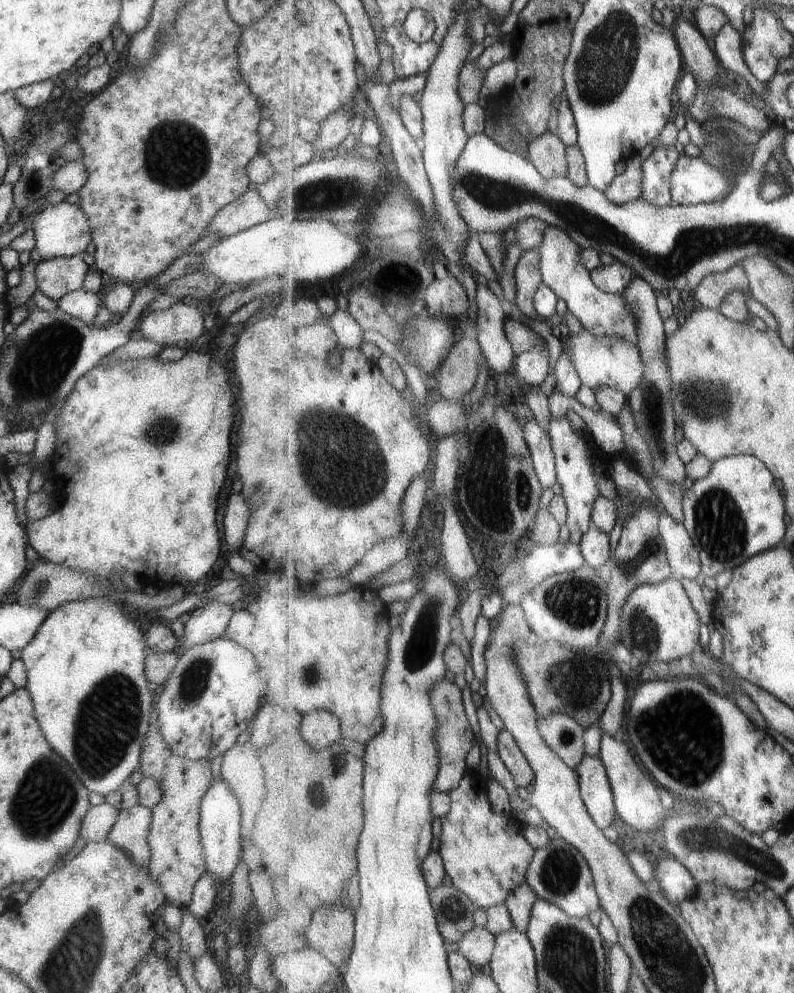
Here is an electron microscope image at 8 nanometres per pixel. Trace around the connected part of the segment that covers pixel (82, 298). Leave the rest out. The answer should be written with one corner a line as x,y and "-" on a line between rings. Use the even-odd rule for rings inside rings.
83,289
69,292
57,301
57,307
61,308
65,314
84,324
91,324
99,306
100,299
96,294
85,292

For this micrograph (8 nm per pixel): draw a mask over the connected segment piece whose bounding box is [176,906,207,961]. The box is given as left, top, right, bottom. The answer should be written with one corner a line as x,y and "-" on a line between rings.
187,906
181,907
179,912
181,912
181,924
176,932
181,939
180,950
183,950
193,961
205,952
206,935
203,933
200,923
188,911

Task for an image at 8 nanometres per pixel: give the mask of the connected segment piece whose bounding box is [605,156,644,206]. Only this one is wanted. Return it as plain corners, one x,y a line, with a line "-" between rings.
633,156
627,162
627,172
621,176
618,175
605,190
605,196
609,202
617,206
625,206
641,198
641,178
643,178
641,164
643,162
641,156

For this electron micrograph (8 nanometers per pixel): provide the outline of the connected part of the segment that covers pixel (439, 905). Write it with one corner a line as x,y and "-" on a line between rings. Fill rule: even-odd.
453,885
431,889
430,898
435,908
441,936
446,942
458,944
467,932
475,928
475,904

